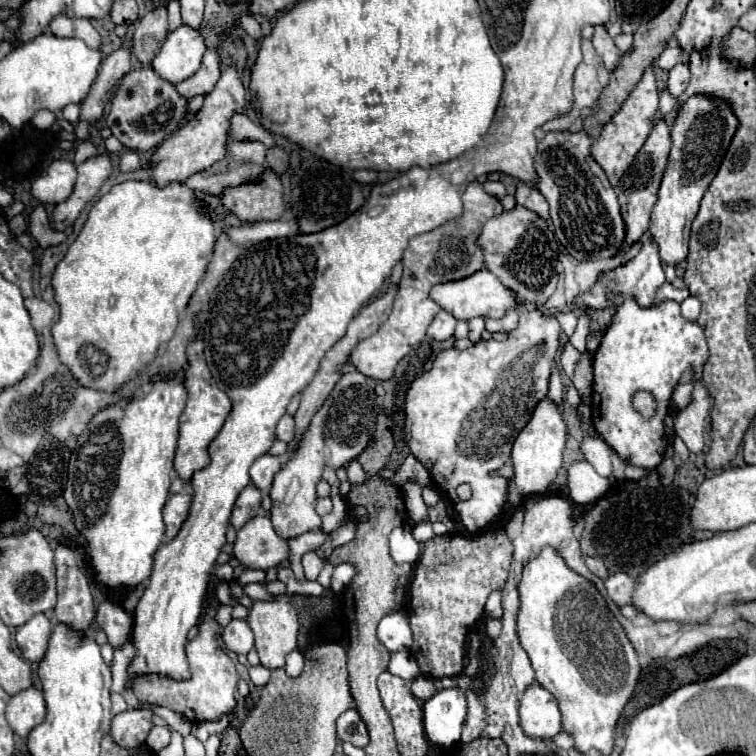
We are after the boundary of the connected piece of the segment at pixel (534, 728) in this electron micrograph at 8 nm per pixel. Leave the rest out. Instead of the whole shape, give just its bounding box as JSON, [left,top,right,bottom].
[519,681,561,737]

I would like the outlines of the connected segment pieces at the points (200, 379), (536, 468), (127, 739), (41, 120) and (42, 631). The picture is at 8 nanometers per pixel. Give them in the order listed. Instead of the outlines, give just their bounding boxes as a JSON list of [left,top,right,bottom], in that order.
[[175,339,231,483],[511,399,567,495],[111,709,153,747],[31,111,55,129],[15,613,51,662]]

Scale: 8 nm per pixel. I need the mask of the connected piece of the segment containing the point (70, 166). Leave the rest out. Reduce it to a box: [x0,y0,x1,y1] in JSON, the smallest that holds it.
[31,159,77,205]

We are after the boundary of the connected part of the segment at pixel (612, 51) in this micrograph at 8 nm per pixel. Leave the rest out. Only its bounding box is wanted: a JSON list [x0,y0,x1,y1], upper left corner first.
[593,25,621,71]

